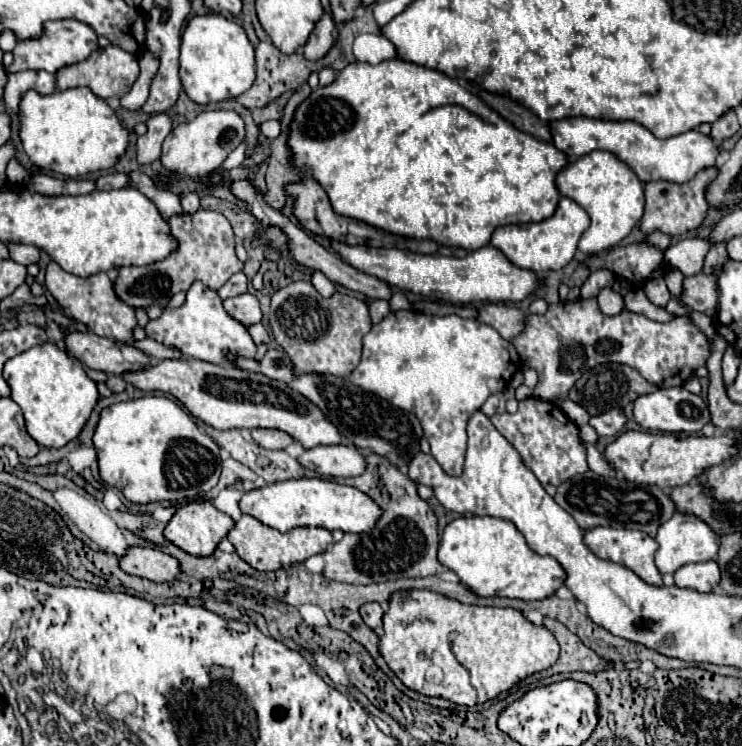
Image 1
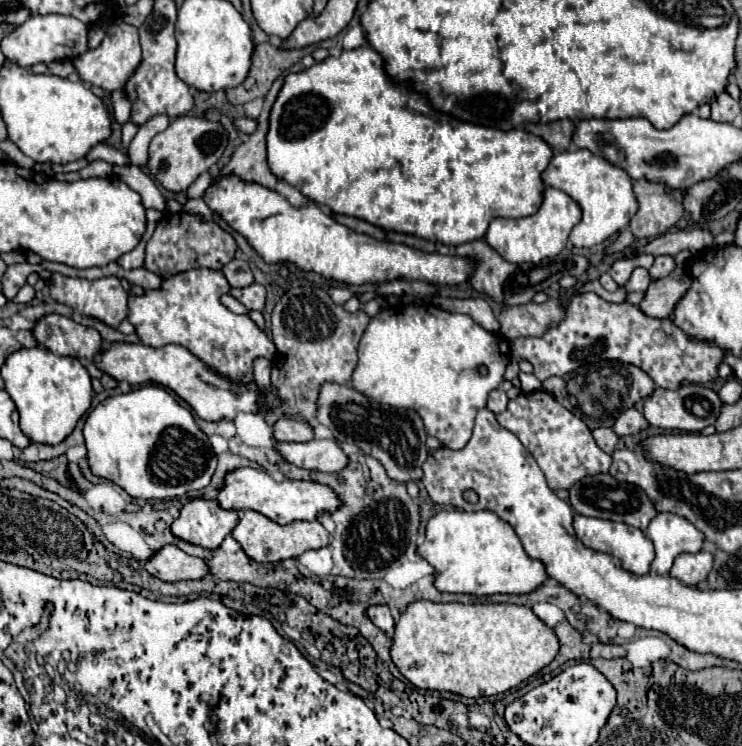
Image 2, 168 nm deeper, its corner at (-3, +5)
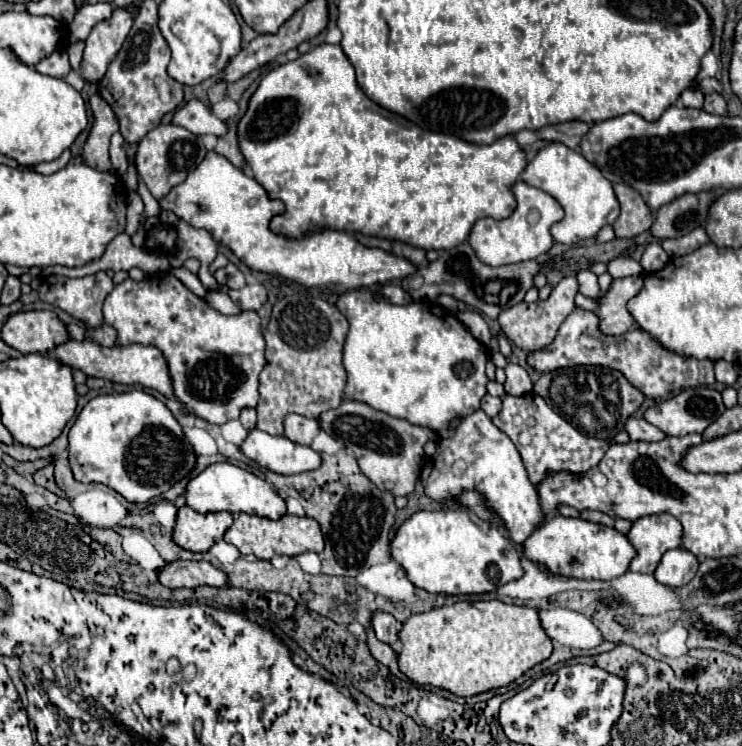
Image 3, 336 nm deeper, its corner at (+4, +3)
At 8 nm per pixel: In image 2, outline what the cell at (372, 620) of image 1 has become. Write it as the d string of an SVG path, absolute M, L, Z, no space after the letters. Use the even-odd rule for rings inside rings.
M374 605L368 609L368 617L372 619L372 623L376 627L380 627L388 637L394 635L394 617L392 617L392 611L390 607L386 605Z

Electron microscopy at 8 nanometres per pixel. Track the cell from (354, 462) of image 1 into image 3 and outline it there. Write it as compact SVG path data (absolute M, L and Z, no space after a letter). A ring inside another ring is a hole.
M259 429L249 433L241 451L261 467L281 475L295 475L321 467L321 455L311 447L293 443L285 437L273 437Z

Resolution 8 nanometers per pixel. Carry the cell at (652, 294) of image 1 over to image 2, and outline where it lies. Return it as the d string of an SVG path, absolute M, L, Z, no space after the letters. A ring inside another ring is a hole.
M658 255L654 257L654 265L648 269L650 271L650 277L652 279L662 279L666 275L670 275L676 267L676 261L672 255Z

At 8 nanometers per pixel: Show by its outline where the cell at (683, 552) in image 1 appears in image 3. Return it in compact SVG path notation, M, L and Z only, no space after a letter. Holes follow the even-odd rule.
M669 513L647 515L633 523L627 539L637 549L637 557L631 561L629 569L655 573L663 553L681 547L681 523Z

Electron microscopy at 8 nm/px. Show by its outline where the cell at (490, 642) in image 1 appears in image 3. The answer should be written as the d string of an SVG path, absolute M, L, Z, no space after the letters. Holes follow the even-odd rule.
M457 601L453 605L433 607L425 613L411 615L401 625L399 641L401 651L397 655L397 663L403 675L407 675L417 685L433 685L451 691L459 697L471 697L491 689L505 687L523 673L527 673L531 667L543 663L553 651L551 639L541 627L537 609L507 605L501 601L479 601L479 603Z

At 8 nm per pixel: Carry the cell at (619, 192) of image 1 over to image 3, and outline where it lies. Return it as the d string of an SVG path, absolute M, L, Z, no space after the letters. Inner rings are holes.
M549 143L545 145L533 161L521 173L521 179L527 185L543 189L551 197L555 197L565 209L565 219L551 227L551 235L555 241L573 245L585 239L595 237L605 225L613 225L619 217L619 201L615 197L611 181L607 181L597 167L593 167L581 153L561 145Z

